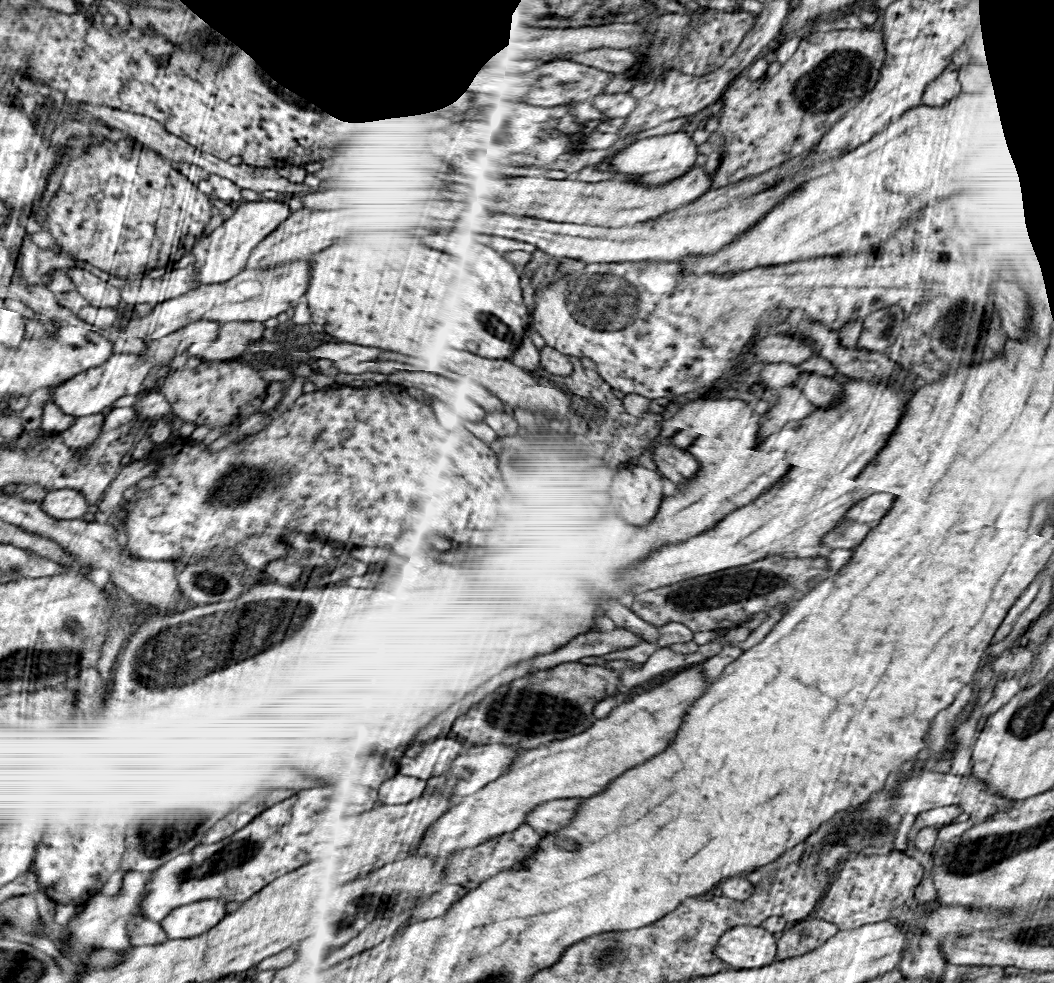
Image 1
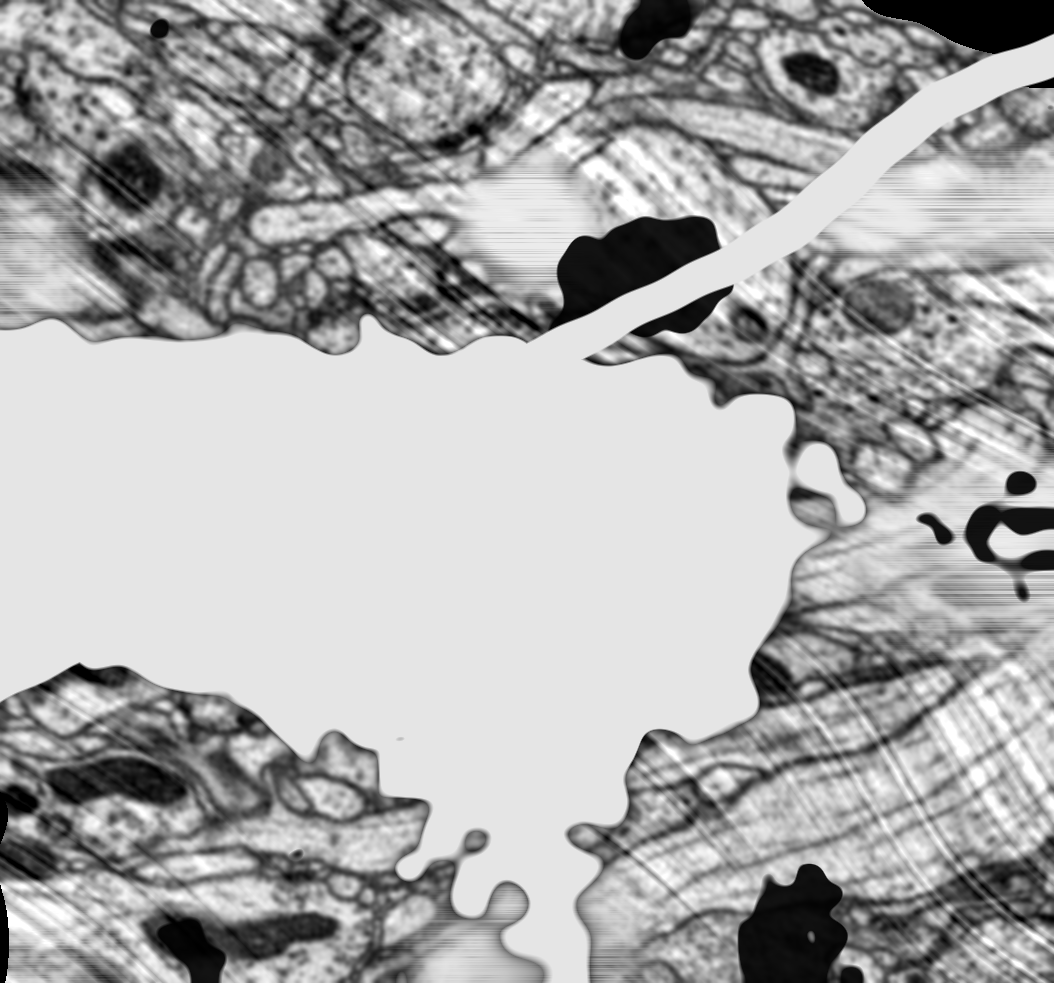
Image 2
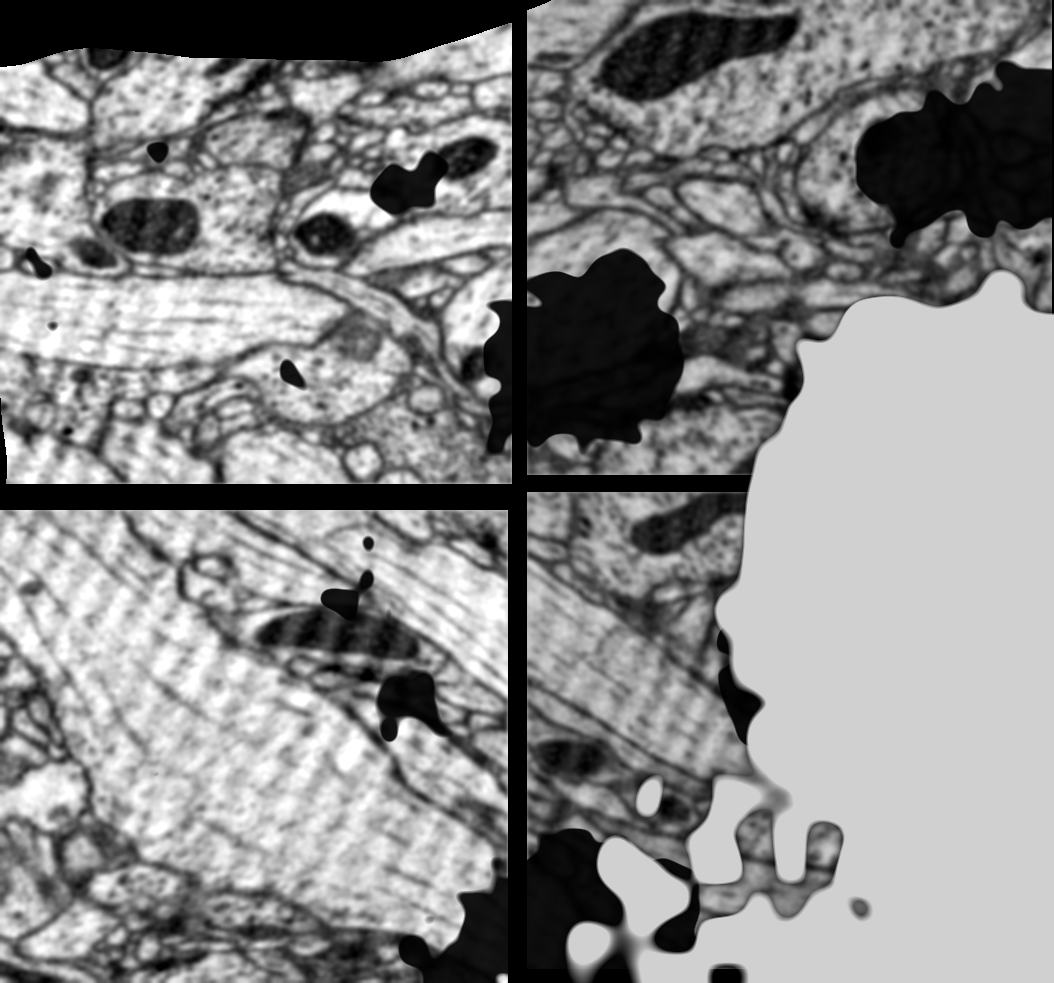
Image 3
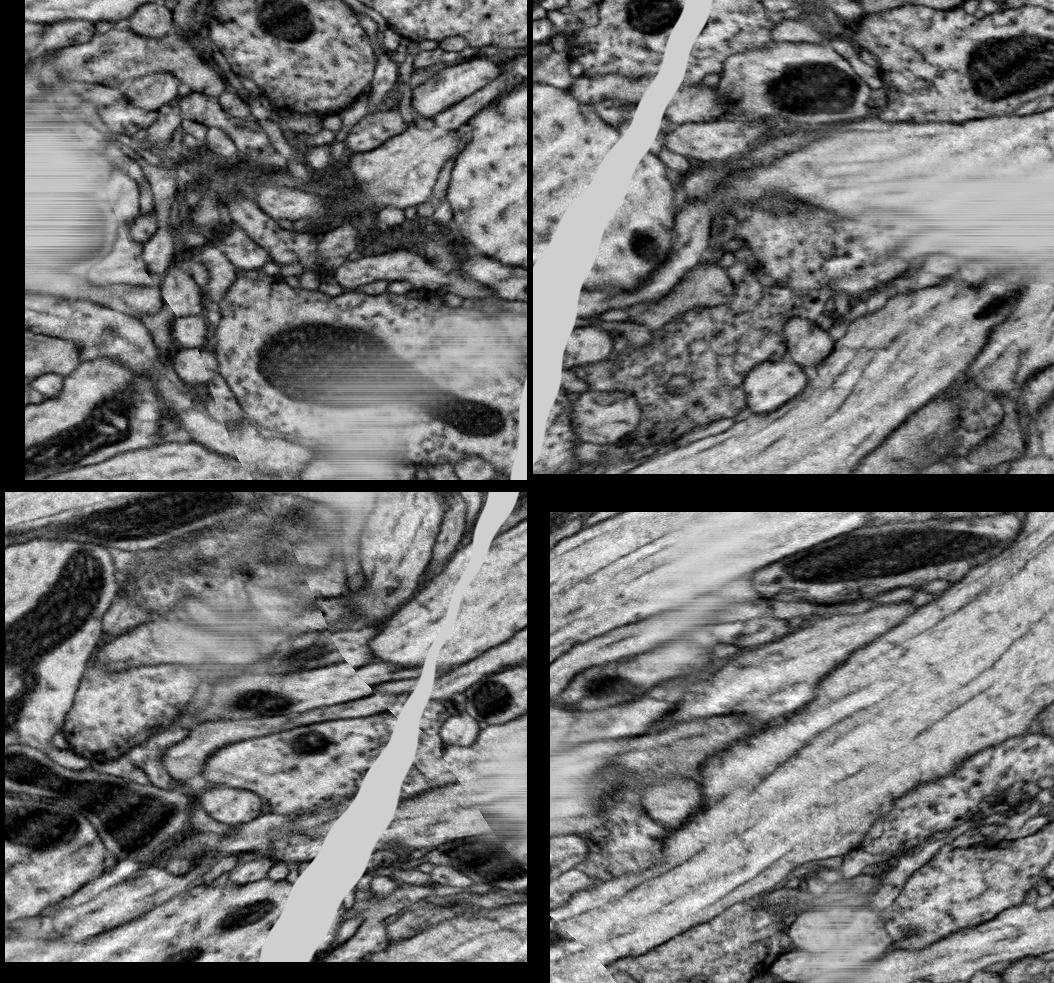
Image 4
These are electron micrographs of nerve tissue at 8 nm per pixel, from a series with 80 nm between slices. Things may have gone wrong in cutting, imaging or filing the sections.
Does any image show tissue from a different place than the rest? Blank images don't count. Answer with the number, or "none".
none

